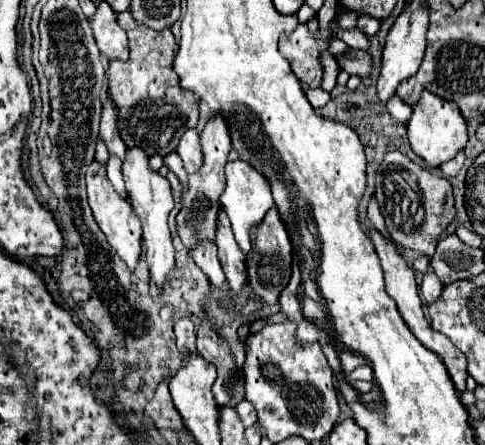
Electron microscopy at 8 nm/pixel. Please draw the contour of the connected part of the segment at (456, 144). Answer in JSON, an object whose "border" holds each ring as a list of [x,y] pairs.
{"border":[[[423,92],[421,100],[413,106],[413,116],[407,122],[407,136],[413,152],[421,156],[431,168],[437,168],[465,148],[467,122],[459,114],[459,108],[455,106],[455,102],[447,102],[445,98],[439,98],[431,92]]]}

